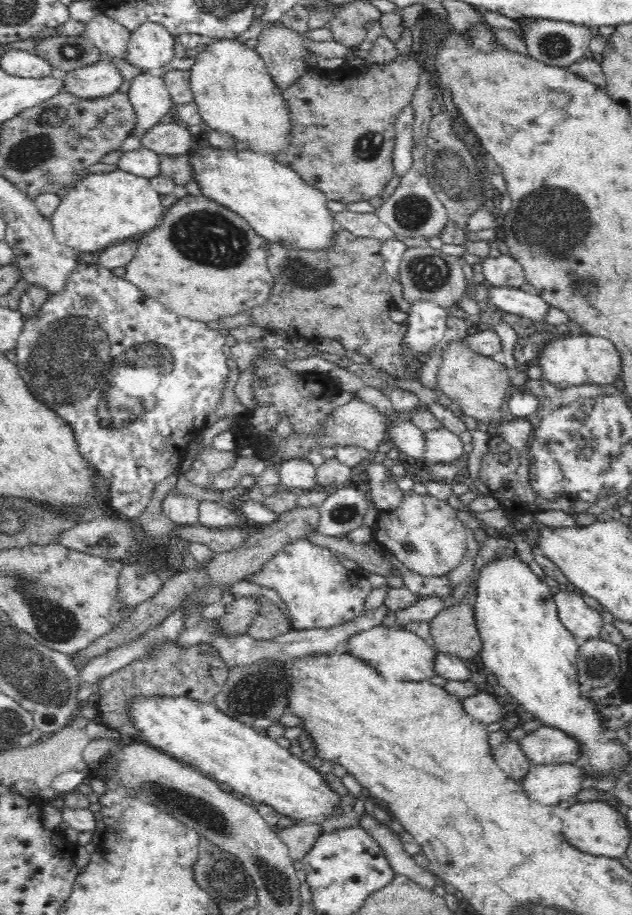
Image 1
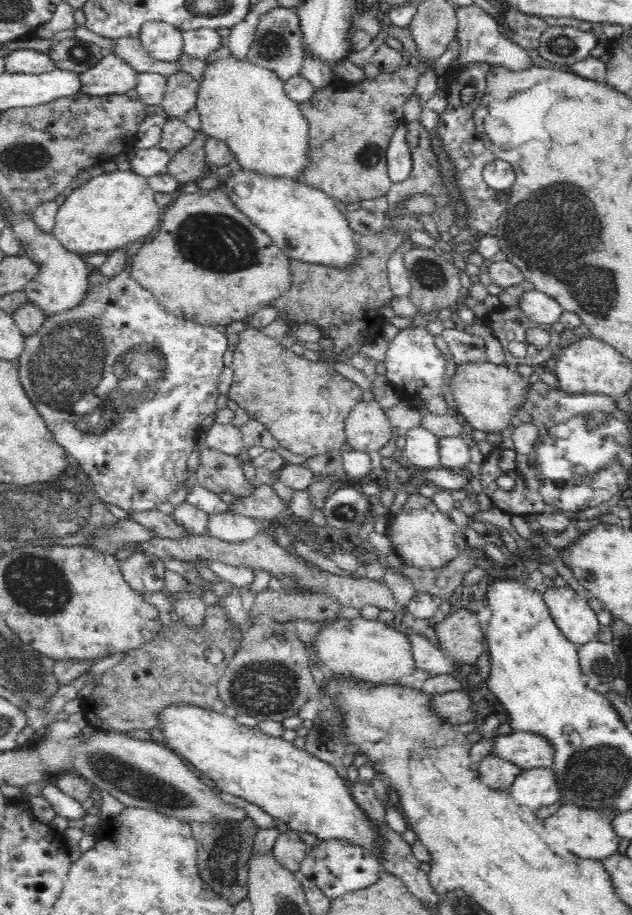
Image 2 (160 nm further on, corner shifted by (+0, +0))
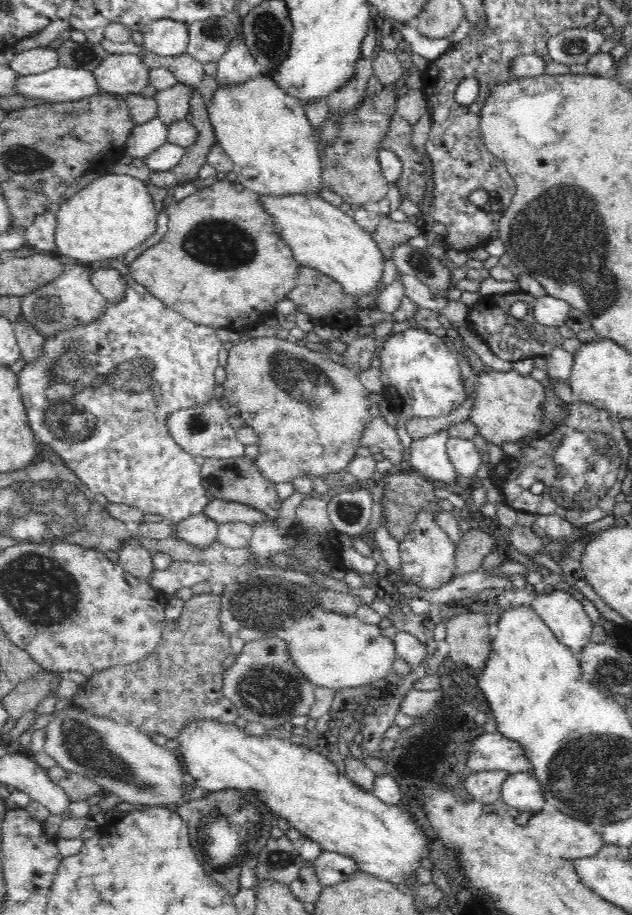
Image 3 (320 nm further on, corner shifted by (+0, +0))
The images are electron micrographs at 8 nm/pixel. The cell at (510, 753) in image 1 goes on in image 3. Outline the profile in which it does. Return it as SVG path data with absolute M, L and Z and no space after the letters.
M484 770L466 775L462 788L472 796L472 802L482 806L493 804L500 798L504 780L509 775L505 770Z

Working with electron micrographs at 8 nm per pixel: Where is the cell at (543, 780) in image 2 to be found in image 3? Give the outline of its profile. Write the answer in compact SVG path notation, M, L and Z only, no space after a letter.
M531 771L509 774L504 780L501 796L504 803L521 812L534 814L547 809L544 790Z

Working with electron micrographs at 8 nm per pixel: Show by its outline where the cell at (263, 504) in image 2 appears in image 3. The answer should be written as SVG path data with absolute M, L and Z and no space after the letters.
M220 499L210 501L203 508L203 513L219 525L224 524L224 522L247 522L254 526L269 519L263 512L251 506Z

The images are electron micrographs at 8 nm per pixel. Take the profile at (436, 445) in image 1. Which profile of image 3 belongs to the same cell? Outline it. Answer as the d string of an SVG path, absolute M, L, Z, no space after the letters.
M450 438L447 443L447 454L456 472L464 482L478 474L482 464L482 454L472 439Z

